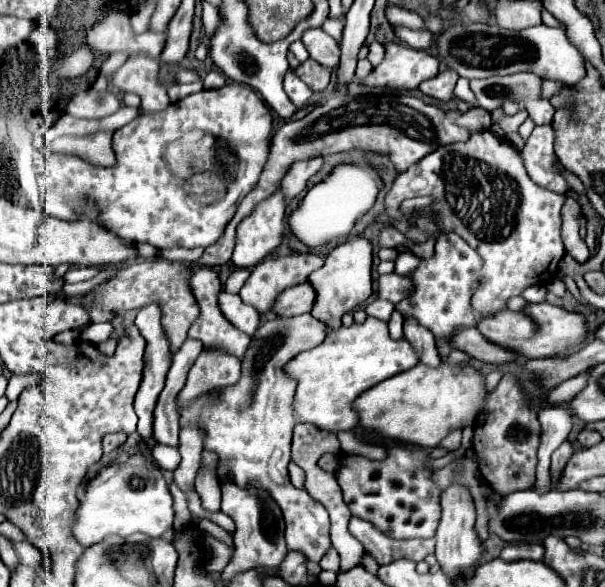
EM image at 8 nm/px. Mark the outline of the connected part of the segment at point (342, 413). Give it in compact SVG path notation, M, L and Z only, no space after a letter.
M368 317L364 323L330 331L318 347L298 353L284 365L286 375L296 381L294 417L300 423L318 425L318 429L334 435L352 431L358 425L358 417L352 411L354 399L376 383L412 369L416 363L418 357L406 339L390 339L386 321Z

